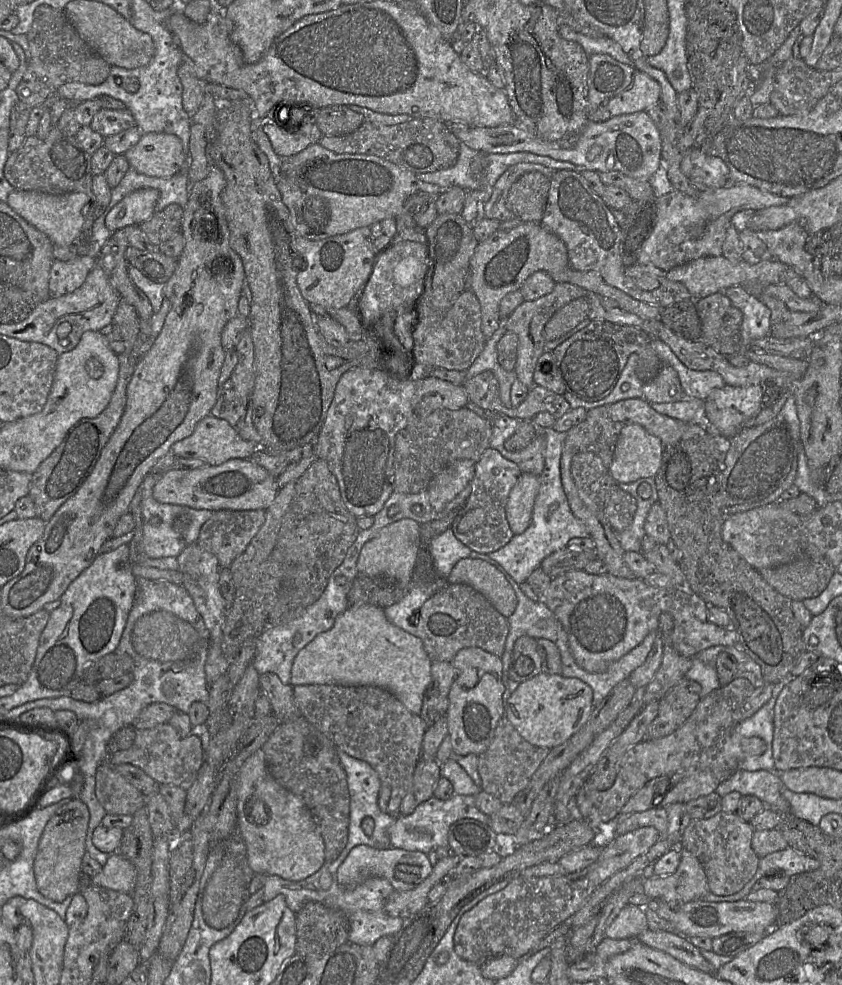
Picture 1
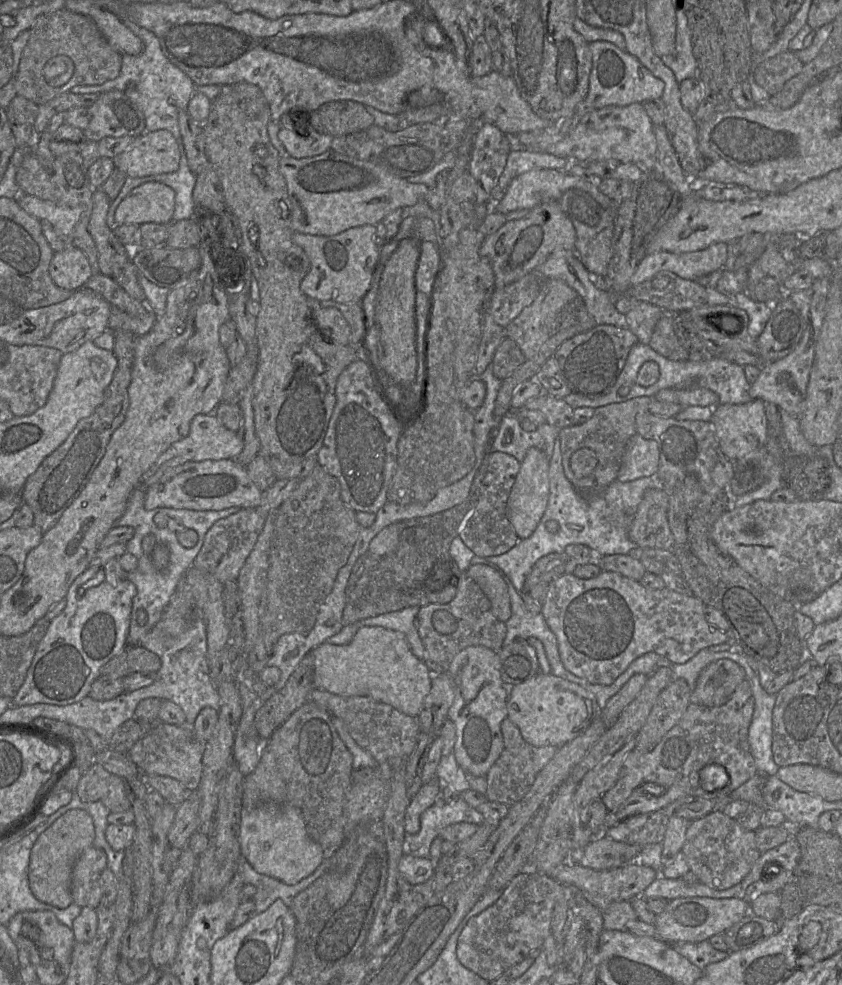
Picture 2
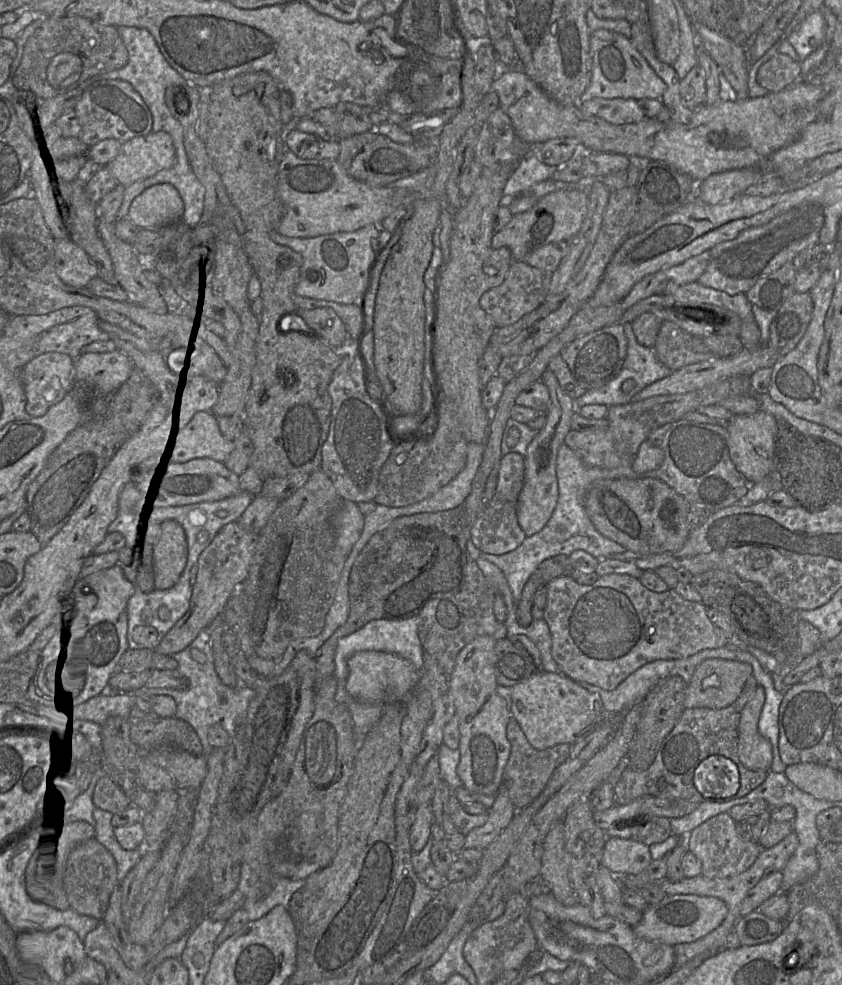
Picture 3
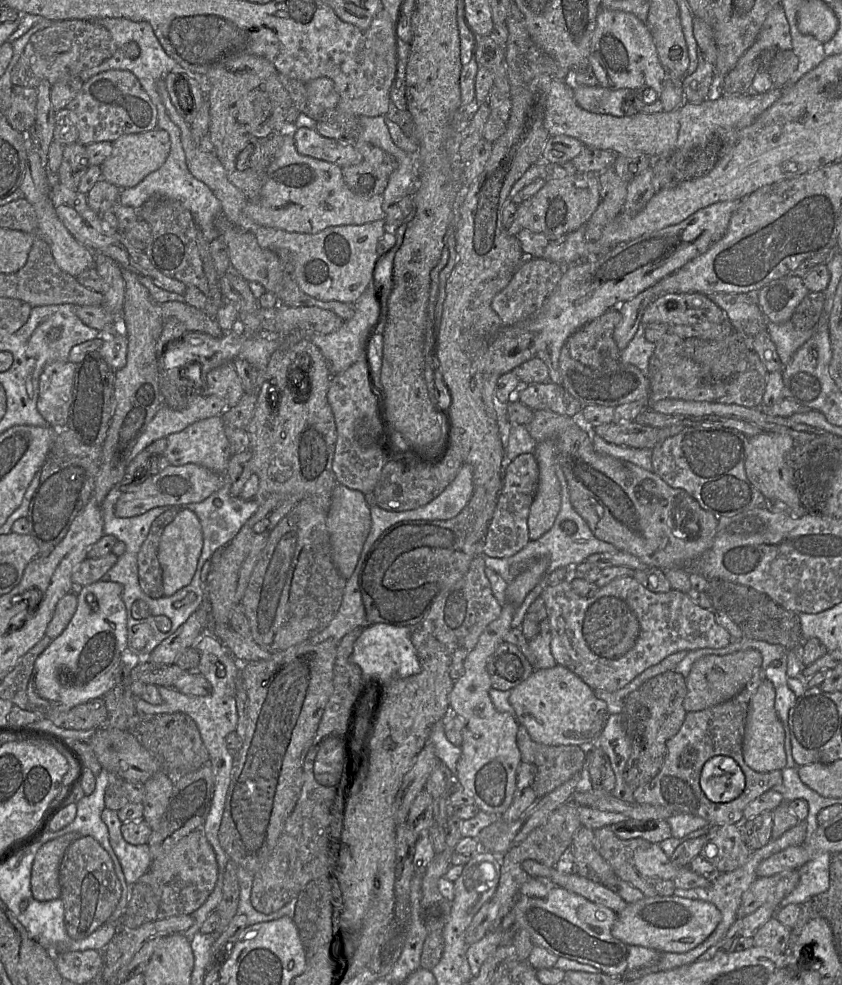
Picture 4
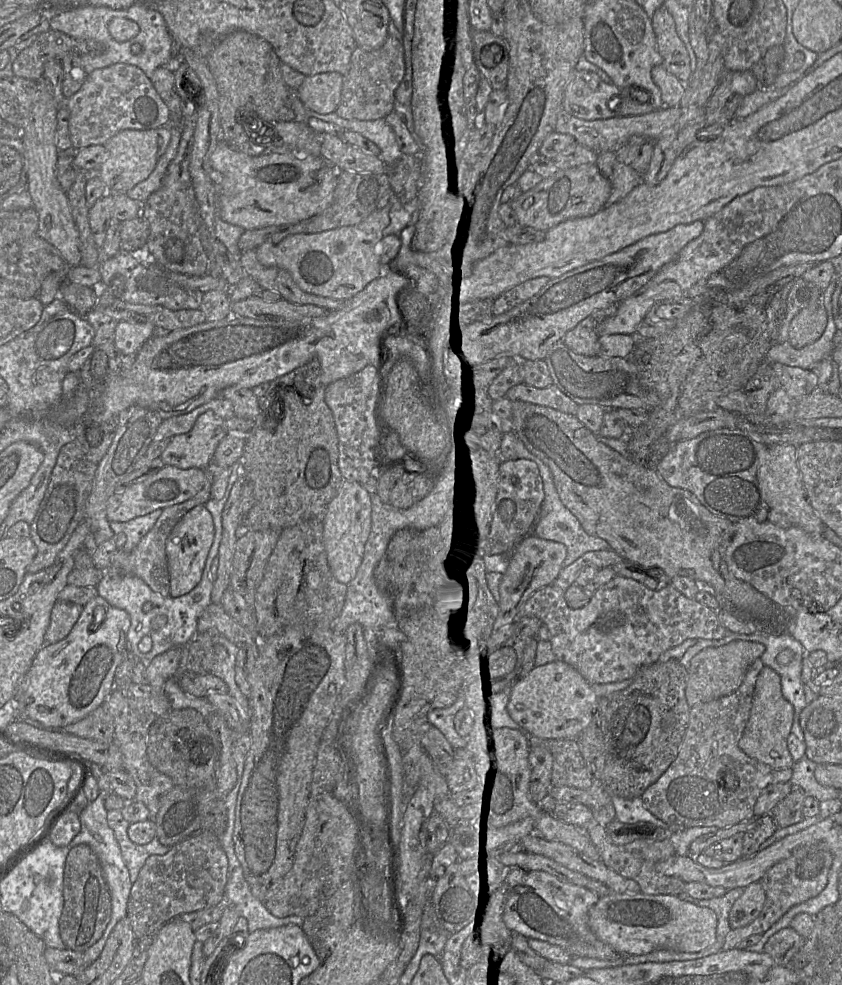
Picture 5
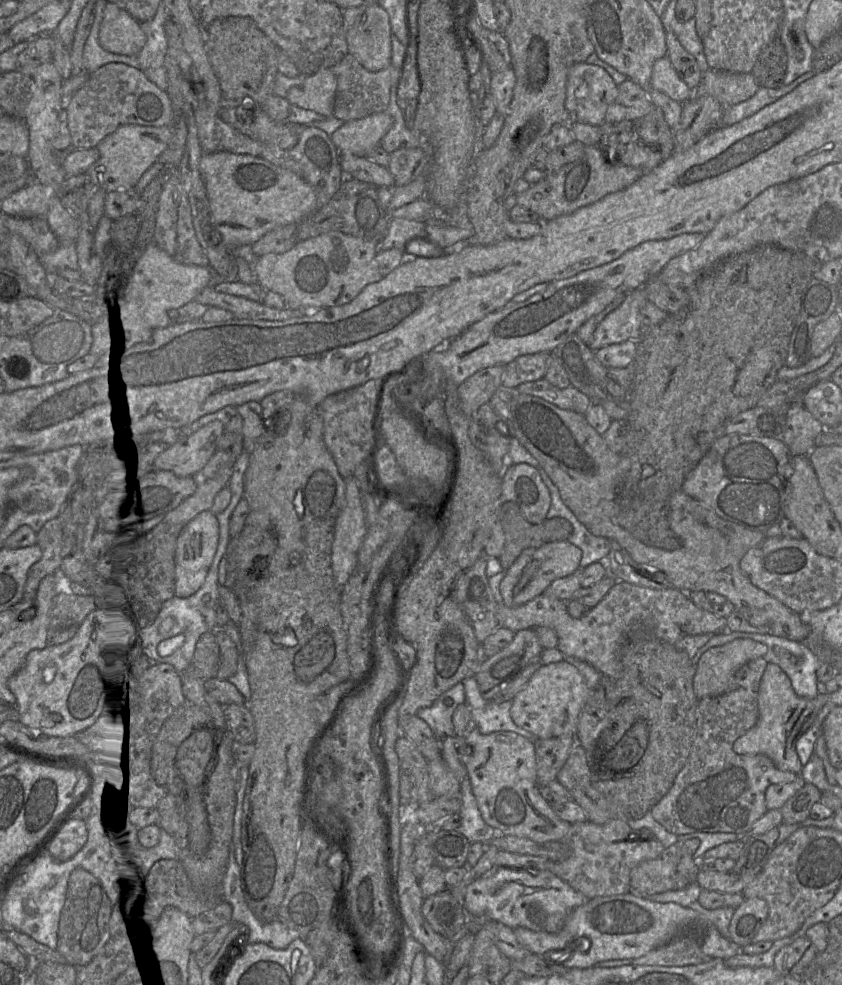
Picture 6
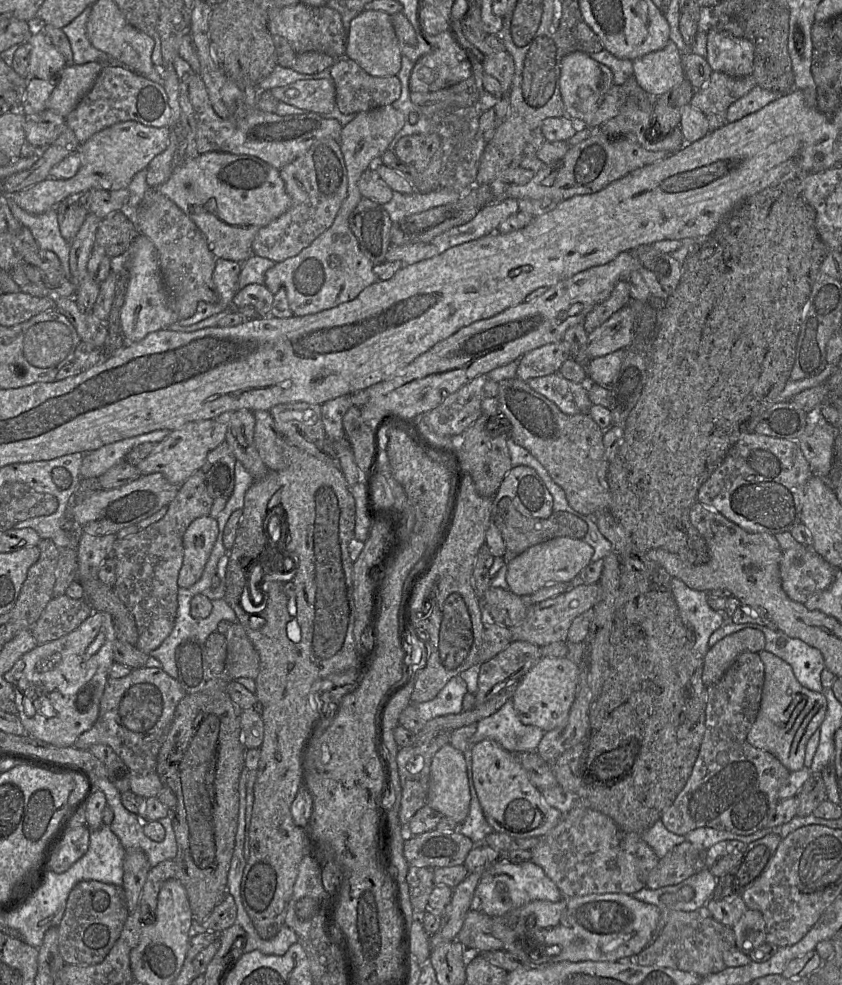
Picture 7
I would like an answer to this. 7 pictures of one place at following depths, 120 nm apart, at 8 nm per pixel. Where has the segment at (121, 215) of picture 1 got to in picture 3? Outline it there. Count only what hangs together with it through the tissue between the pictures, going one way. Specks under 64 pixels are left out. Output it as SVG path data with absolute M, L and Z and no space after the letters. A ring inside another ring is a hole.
M170 183L155 184L132 201L127 217L139 228L161 228L182 220L184 203Z

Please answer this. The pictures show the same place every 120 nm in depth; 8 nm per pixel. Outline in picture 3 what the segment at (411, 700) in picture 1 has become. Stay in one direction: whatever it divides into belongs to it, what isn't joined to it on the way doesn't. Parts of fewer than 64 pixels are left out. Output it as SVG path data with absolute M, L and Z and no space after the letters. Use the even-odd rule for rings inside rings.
M359 651L348 662L349 674L345 689L350 696L365 702L391 703L396 696L406 695L417 684L420 670L407 659L382 651Z

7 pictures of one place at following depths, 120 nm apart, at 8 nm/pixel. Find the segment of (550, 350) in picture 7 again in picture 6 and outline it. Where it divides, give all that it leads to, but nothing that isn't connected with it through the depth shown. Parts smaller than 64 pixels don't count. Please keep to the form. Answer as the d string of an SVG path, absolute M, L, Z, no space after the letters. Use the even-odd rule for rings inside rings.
M538 352L516 358L505 366L502 386L517 389L522 383L544 378L550 356L551 352Z

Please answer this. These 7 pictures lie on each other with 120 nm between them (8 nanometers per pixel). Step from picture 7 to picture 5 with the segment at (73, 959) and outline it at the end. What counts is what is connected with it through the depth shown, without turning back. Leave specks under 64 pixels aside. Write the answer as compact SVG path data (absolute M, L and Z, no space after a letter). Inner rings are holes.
M87 844L73 847L67 854L63 875L63 908L58 926L60 937L66 947L84 952L103 935L112 912L111 894L102 867Z

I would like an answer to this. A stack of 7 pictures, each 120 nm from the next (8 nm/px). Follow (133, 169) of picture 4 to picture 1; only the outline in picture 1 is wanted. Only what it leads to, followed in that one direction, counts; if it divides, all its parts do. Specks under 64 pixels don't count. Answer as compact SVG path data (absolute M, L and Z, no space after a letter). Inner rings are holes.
M142 133L140 140L124 156L130 168L147 176L162 178L172 177L187 162L181 140L167 133Z

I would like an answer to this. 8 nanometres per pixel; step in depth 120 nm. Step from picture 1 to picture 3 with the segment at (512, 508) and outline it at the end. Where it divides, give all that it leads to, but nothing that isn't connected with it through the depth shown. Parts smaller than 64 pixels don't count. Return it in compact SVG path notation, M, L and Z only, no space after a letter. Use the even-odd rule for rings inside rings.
M545 369L541 378L547 386L550 404L544 413L546 421L537 435L529 443L525 456L524 485L517 503L517 519L527 537L541 531L549 521L557 504L559 488L556 475L556 459L559 447L564 443L571 428L571 418L577 411L575 400L565 393L559 385L555 374Z

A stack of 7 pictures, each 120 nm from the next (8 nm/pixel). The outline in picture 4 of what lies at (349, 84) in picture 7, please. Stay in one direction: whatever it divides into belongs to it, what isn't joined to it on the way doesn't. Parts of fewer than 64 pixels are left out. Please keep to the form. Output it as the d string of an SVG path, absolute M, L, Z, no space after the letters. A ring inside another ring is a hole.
M387 10L380 11L364 31L356 50L356 60L367 80L368 89L359 98L340 99L336 108L356 116L385 116L390 104L390 89L397 70L397 36Z

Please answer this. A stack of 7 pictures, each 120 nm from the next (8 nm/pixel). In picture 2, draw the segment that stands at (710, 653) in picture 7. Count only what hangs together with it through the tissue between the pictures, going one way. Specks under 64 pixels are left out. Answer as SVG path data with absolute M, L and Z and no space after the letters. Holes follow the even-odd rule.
M719 659L700 672L690 702L708 707L721 706L745 679L742 666L731 659Z

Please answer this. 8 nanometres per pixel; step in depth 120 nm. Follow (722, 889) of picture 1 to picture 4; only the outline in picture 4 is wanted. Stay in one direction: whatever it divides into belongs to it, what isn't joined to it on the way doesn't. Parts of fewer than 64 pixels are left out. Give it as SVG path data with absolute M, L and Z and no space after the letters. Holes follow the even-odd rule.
M739 825L709 826L700 856L711 863L715 873L732 872L742 867L752 850L745 844Z

